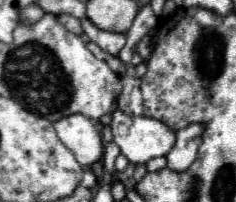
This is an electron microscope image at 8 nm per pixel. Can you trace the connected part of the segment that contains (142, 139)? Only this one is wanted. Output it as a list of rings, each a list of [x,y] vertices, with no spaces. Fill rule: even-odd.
[[[114,110],[110,128],[114,142],[132,164],[146,164],[156,156],[166,156],[174,146],[174,130],[148,116],[128,116]]]

